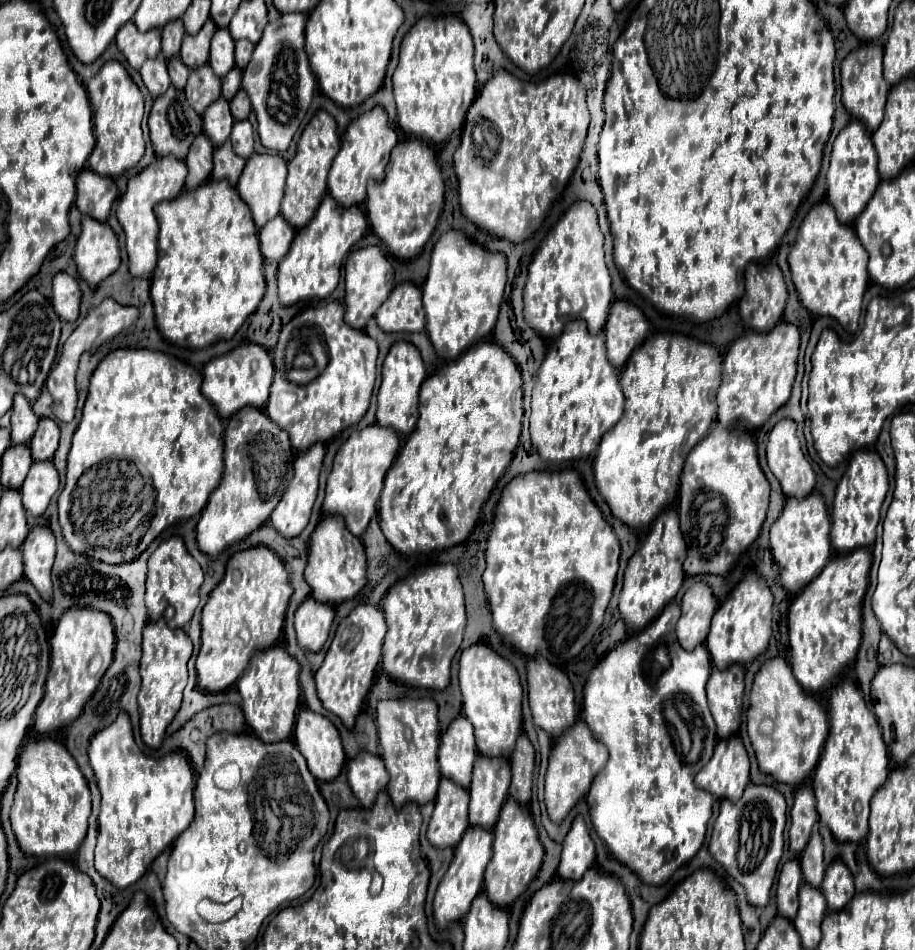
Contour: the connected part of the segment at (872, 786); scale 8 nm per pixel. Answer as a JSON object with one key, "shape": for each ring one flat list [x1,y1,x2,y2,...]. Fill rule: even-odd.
{"shape":[[843,679,831,691,829,717,831,733,815,767,813,779,819,823,827,825,837,841,859,841,867,835,869,801,875,789,879,789,889,775,887,743,883,741,877,717,871,713,861,689,851,679],[855,801,861,803,861,813,855,813]]}

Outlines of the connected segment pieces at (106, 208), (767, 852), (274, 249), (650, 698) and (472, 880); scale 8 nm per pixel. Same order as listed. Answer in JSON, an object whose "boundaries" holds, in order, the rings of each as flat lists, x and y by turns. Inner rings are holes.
{"boundaries":[[[83,169,77,177,77,209,83,215,91,215,97,221,105,221,119,191,111,177,99,175,91,169]],[[749,783,739,801,721,801,719,817,715,819,713,835,709,841,709,851,723,869,739,881,747,891,747,901,755,907,763,907,769,901,769,891,773,887,777,865,783,853,783,831,785,831,785,797,781,791,769,785]],[[277,215,271,221,267,221,267,225,259,229,259,243,263,257,267,261,279,263,285,257,293,237,295,237,295,229,283,219,283,215]],[[663,609,663,613,651,625,647,625,647,629,611,649,591,669,583,689,581,717,609,749,609,761,605,769,593,779,587,793,593,827,611,849,611,853,633,873,639,873,639,877,649,885,665,883,677,867,681,867,699,851,713,807,711,793,693,785,695,773,699,773,699,769,711,759,713,747,717,743,715,721,711,717,705,693,705,685,713,667,705,645,697,645,693,651,685,651,679,645,675,637,675,623,677,611,673,615,673,611],[671,697,689,697,695,703,695,709,703,719,703,737,689,737,687,745,683,745,677,735,671,735,669,723,663,717,665,701,669,701]],[[469,827,467,833,461,837,459,845,455,847,455,857,451,861,451,867,445,873,445,877,441,879,437,893,435,893,435,901,433,901,435,921,441,929,447,927,449,921,463,919,467,915,467,909,471,907,471,901,475,899,475,895,483,889,483,873,491,859,491,847,493,847,493,837,491,837,489,829]]]}

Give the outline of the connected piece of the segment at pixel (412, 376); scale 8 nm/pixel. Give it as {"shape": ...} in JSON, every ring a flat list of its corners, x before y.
{"shape":[[397,341,391,345,391,351,383,363,383,381,377,397,377,425,391,427,397,433,411,433,419,419,419,387,427,371,421,359,419,349,409,341]]}

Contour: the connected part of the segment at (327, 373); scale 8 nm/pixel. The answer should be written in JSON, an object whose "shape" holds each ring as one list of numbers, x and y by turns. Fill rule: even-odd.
{"shape":[[339,301,325,303,321,307,311,307,299,315,295,315,279,335,279,341,273,349,273,363,275,363,275,379,271,385,271,395,267,401,267,415,289,433,291,445,297,451,307,449,307,445,313,445,315,441,329,441,333,435,343,431,345,427,357,423,365,411,369,409,373,385,375,385,375,369,377,369,377,355,379,347,367,333,353,329,345,323,345,307],[303,325,317,325,321,327,321,333,327,343,329,351,329,363,325,371,315,377,307,385,291,383,285,377,285,341,291,339,291,333],[283,341,283,347,279,343]]}

